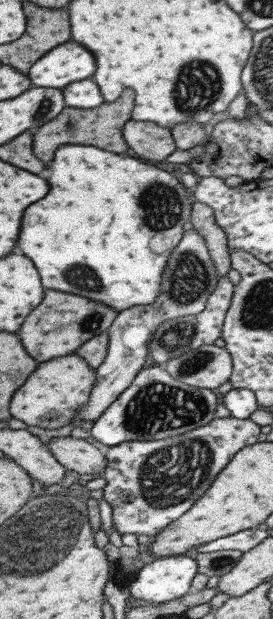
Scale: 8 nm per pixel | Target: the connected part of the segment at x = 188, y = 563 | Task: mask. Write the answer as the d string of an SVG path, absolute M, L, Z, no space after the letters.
M185 554L160 557L143 564L128 585L135 599L163 603L185 595L197 573L196 561Z

